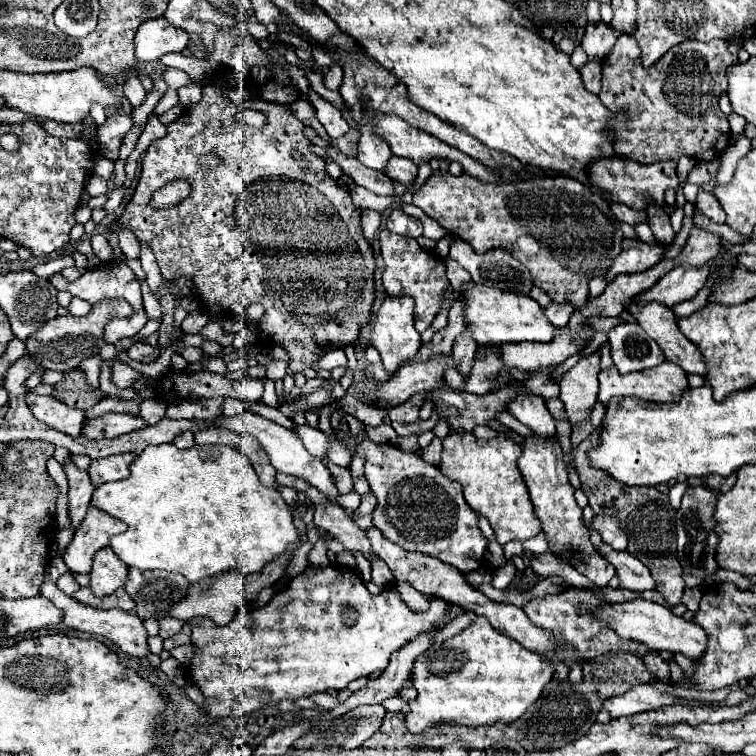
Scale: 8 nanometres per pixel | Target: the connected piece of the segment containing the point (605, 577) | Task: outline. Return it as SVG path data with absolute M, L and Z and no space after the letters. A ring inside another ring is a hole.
M541 436L527 438L527 442L523 446L523 454L517 460L517 466L529 488L531 502L535 506L535 516L543 524L543 534L549 542L549 550L555 556L567 560L573 568L577 568L583 576L587 576L595 586L605 588L609 584L609 580L615 576L615 570L613 570L613 564L609 564L593 548L593 544L589 540L589 530L583 526L583 518L581 518L583 510L575 502L573 486L569 484L569 478L567 478L567 468L563 464L561 446L553 444L551 438L541 438Z

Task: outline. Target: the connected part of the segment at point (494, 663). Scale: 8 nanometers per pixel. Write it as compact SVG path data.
M479 616L461 634L445 640L443 646L429 648L417 656L413 664L413 686L417 688L417 698L409 702L409 714L405 716L405 726L411 734L423 734L425 730L439 724L461 724L461 726L485 726L485 724L511 724L521 718L531 704L535 704L543 688L551 682L555 666L535 652L529 652L509 636L497 632L485 616Z

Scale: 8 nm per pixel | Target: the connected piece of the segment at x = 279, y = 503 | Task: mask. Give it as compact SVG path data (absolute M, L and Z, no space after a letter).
M173 444L147 446L135 458L135 462L131 464L131 476L127 480L107 482L107 484L101 484L99 488L95 488L91 504L97 506L99 510L107 512L107 514L113 514L115 518L123 520L129 526L127 532L123 532L119 536L113 536L113 540L111 540L111 548L115 550L115 554L127 566L139 568L139 570L155 570L155 568L159 568L159 570L167 570L167 572L177 572L177 574L183 574L191 584L201 582L201 580L211 578L211 576L217 576L221 572L227 572L231 568L237 568L243 576L261 572L263 566L267 566L269 562L273 562L277 556L285 554L289 550L289 546L299 540L299 534L297 534L297 530L293 526L293 514L291 514L287 502L283 500L283 496L279 494L279 490L277 488L267 488L265 484L261 484L259 478L257 478L257 474L255 474L255 470L253 470L253 466L251 466L251 462L243 456L243 452L239 448L233 448L233 446L217 446L217 444L211 444L211 446L193 446L189 450L179 450Z

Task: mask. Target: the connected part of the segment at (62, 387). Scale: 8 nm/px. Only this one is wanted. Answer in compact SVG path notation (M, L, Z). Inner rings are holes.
M73 368L73 370L65 372L65 380L55 384L55 390L51 396L55 400L65 402L67 406L79 408L79 410L89 410L105 398L101 388L89 386L89 382L85 380L85 372L81 368Z

